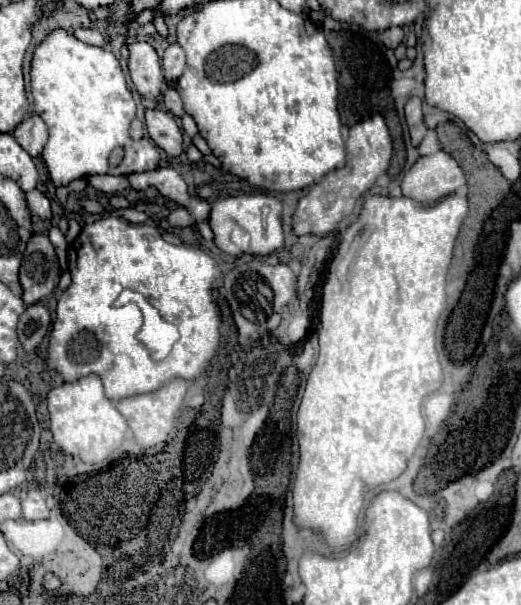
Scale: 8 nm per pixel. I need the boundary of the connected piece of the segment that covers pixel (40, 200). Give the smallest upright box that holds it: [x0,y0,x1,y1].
[26,189,50,219]

